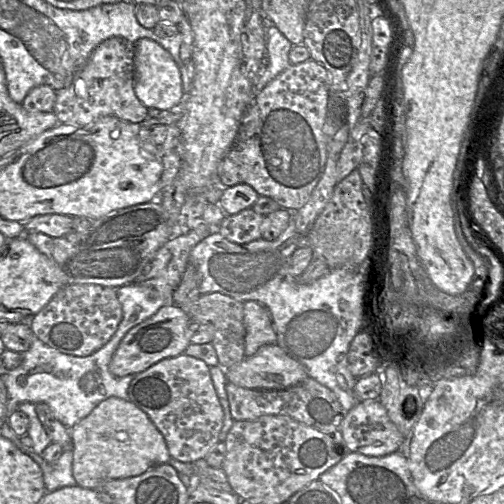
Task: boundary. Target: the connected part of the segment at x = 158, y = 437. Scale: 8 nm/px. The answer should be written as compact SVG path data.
M110 397L102 401L70 431L72 474L77 485L82 488L96 489L108 480L139 476L172 459L162 434L129 399Z

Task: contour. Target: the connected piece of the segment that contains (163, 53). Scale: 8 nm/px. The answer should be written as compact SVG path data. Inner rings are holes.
M142 38L134 48L134 91L146 108L170 110L183 96L181 72L171 55L157 42Z

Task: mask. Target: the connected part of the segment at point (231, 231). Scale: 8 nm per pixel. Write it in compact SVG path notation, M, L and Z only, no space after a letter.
M247 208L235 215L226 215L216 230L227 240L247 244L261 239L260 226L264 215Z

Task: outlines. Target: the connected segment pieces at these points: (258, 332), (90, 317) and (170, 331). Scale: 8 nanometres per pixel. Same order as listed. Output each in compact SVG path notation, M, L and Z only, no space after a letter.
M253 300L244 302L243 322L246 330L245 357L253 356L262 346L276 344L276 333L265 306Z
M98 284L66 285L31 320L34 335L63 354L86 357L103 347L115 334L123 317L115 288Z
M175 304L161 307L154 315L131 328L116 349L109 371L116 377L139 374L159 361L182 354L190 345L189 316Z

